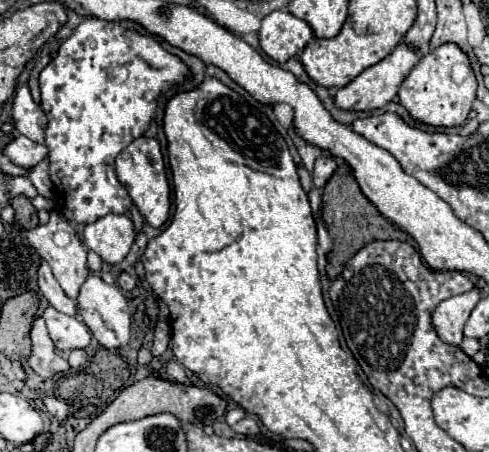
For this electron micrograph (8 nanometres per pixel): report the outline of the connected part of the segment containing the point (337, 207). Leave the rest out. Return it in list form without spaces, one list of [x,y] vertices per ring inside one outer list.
[[[345,162],[335,170],[323,190],[323,220],[327,222],[329,236],[335,242],[333,252],[327,256],[327,274],[331,280],[335,280],[343,272],[345,264],[373,240],[405,240],[415,246],[415,240],[407,232],[391,224],[387,218],[383,218],[383,214],[373,206],[373,202],[361,192],[353,170]]]

